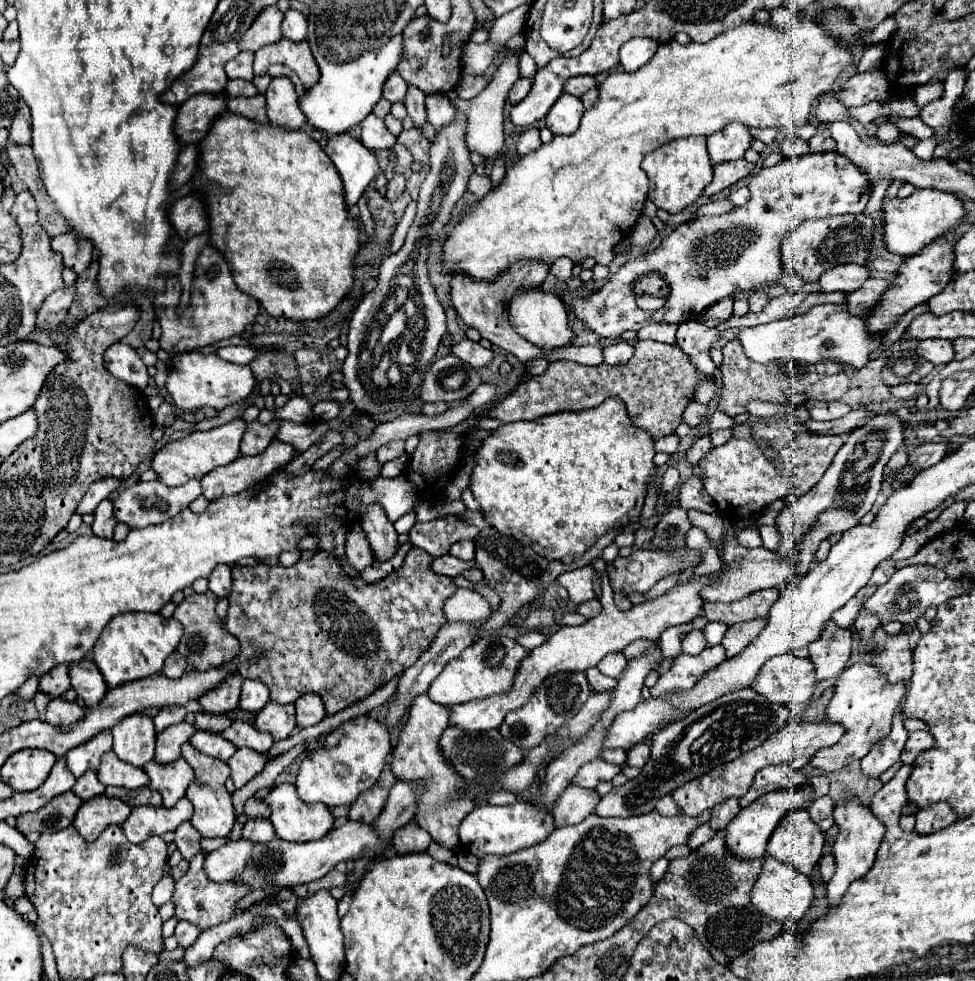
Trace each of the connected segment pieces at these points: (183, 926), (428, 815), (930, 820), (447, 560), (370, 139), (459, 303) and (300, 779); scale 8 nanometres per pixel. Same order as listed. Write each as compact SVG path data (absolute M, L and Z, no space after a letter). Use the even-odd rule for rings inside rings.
M181 921L181 923L177 923L177 927L175 927L175 937L177 937L177 943L183 947L183 949L187 949L187 947L191 947L193 943L195 943L195 939L199 937L199 927L195 927L195 925L191 925L191 923L187 923L187 921Z
M419 695L413 699L411 703L411 711L409 711L409 719L405 723L405 727L401 729L401 735L399 735L399 741L397 741L397 747L395 747L395 757L391 761L391 769L393 773L399 777L399 779L425 779L427 783L431 783L427 795L423 797L423 803L419 803L419 811L415 815L415 819L418 825L421 825L431 837L435 843L439 843L441 847L445 849L455 849L459 845L459 837L457 837L457 827L461 823L461 819L471 813L471 809L476 807L475 801L471 799L470 795L465 791L465 781L459 779L459 775L455 775L455 771L447 765L447 761L443 759L443 755L439 753L439 747L437 747L437 741L439 741L439 735L443 733L443 729L446 729L448 726L449 716L451 714L450 708L445 707L445 705L439 705L435 701L429 699L429 695ZM452 795L457 795L451 804L446 804L447 799Z
M935 803L923 811L917 813L917 823L915 823L915 831L919 835L929 835L935 831L941 831L949 825L953 825L957 821L955 813L947 807L947 803Z
M441 555L441 557L435 557L431 561L431 571L439 573L439 575L447 575L447 577L455 577L455 575L461 575L465 569L469 567L475 567L475 561L473 563L463 563L451 555Z
M373 113L361 123L361 141L369 149L393 149L393 145L397 143L395 135L389 133L383 119L375 117Z
M517 261L515 265L511 265L505 273L501 273L497 279L493 281L481 281L475 279L467 273L455 271L453 279L451 279L451 299L453 299L453 307L457 309L457 313L461 315L461 319L469 325L475 327L483 339L489 339L493 345L497 345L501 351L515 355L521 361L529 361L529 359L547 359L547 361L559 361L559 359L571 359L577 363L585 363L585 365L599 365L603 363L603 353L601 347L559 347L553 351L543 351L535 345L531 345L529 341L525 341L521 335L517 335L513 331L513 327L509 325L509 301L513 297L513 293L521 287L539 287L543 283L543 279L549 275L549 265L547 261L537 261L539 265L521 265L521 261Z
M363 715L353 717L341 723L341 727L335 729L321 747L307 753L307 759L303 759L297 773L297 793L307 805L323 803L329 809L351 805L361 791L377 785L389 753L391 741L387 727L375 719L365 719Z

